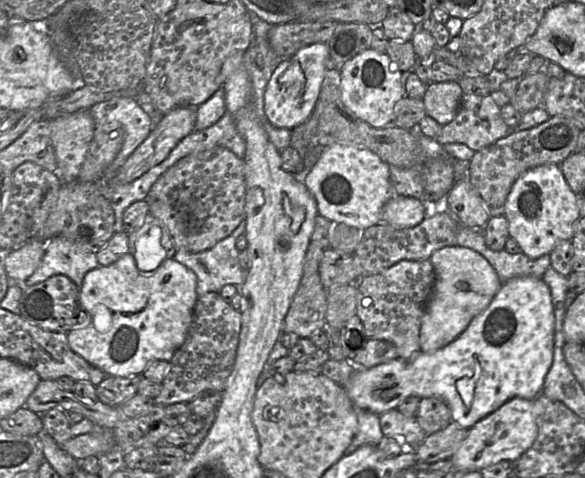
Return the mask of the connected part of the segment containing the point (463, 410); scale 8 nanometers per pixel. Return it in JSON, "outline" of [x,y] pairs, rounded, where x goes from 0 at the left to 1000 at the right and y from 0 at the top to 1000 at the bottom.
{"outline":[[[879,579],[858,594],[836,640],[812,661],[771,718],[737,738],[715,738],[704,751],[672,751],[634,770],[612,770],[586,805],[603,847],[651,868],[699,828],[745,831],[768,851],[771,877],[795,897],[855,854],[874,833],[911,837],[925,824],[945,755],[947,651],[942,611],[926,582]]]}

